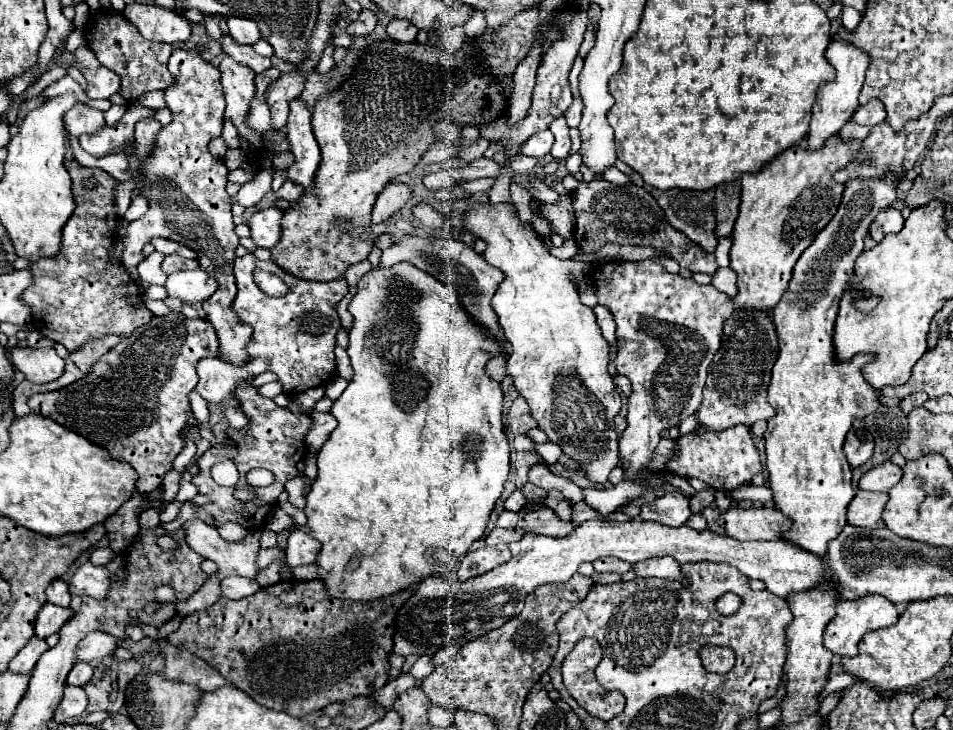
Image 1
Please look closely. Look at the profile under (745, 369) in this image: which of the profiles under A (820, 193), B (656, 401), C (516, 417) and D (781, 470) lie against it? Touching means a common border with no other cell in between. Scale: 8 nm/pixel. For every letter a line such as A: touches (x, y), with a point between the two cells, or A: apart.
A: touches (753, 309)
B: touches (712, 359)
C: apart
D: touches (771, 369)

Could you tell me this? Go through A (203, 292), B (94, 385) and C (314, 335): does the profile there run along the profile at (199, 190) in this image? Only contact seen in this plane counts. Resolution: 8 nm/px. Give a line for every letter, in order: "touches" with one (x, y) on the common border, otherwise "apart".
A: touches (214, 280)
B: touches (216, 335)
C: touches (236, 313)

